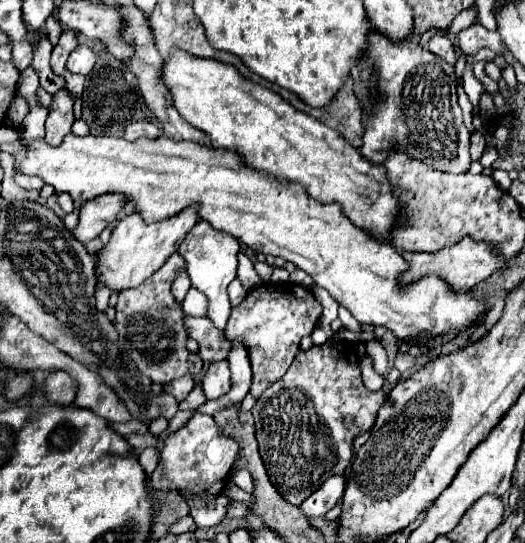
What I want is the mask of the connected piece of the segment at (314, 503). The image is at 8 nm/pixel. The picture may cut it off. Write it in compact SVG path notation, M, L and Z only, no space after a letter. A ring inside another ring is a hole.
M331 476L325 480L325 484L313 492L313 496L309 496L309 500L305 500L305 504L301 504L301 510L305 516L309 518L317 518L317 516L325 516L343 496L345 492L345 476Z

